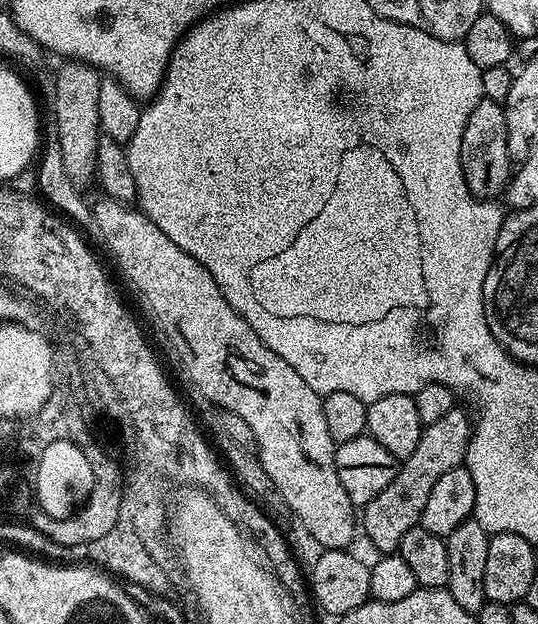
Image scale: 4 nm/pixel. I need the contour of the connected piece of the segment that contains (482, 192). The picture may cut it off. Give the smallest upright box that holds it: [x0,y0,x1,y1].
[461,97,513,200]

